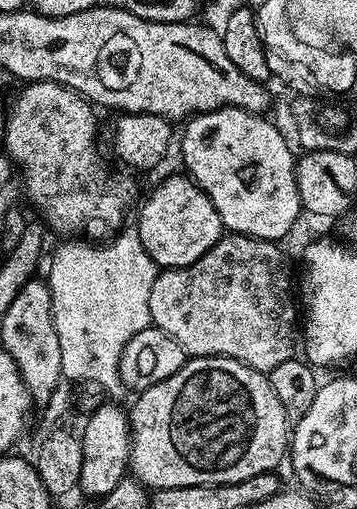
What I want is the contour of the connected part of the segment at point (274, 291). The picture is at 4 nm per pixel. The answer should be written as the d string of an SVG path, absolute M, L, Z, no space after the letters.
M227 233L200 260L196 260L187 266L176 266L163 269L152 284L152 296L148 296L148 308L150 309L150 321L159 330L172 336L176 344L180 344L186 350L190 358L235 358L237 362L242 362L246 366L251 366L253 370L268 372L276 368L276 364L284 364L295 353L294 350L294 325L299 325L300 310L294 307L294 290L290 287L290 270L286 267L286 258L282 255L282 250L277 241L265 238L249 238L247 234Z

